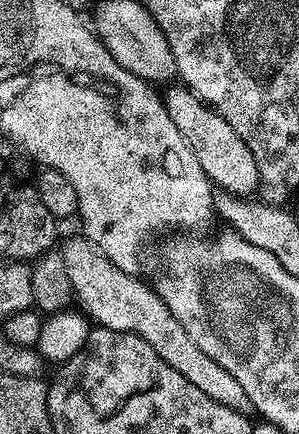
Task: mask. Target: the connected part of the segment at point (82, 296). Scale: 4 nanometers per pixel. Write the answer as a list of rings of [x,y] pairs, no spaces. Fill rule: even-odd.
[[[76,235],[68,239],[61,245],[61,252],[65,259],[65,271],[69,275],[71,292],[78,308],[85,311],[96,326],[113,331],[125,331],[145,339],[173,371],[178,371],[180,375],[185,375],[193,387],[205,391],[217,403],[221,403],[230,409],[236,409],[238,413],[244,415],[252,412],[253,406],[249,395],[245,395],[241,383],[221,367],[221,363],[213,363],[197,343],[185,332],[185,327],[173,319],[173,311],[165,307],[165,303],[159,298],[158,293],[150,284],[146,285],[143,281],[138,281],[135,273],[121,271],[92,241],[88,241],[82,235]]]

